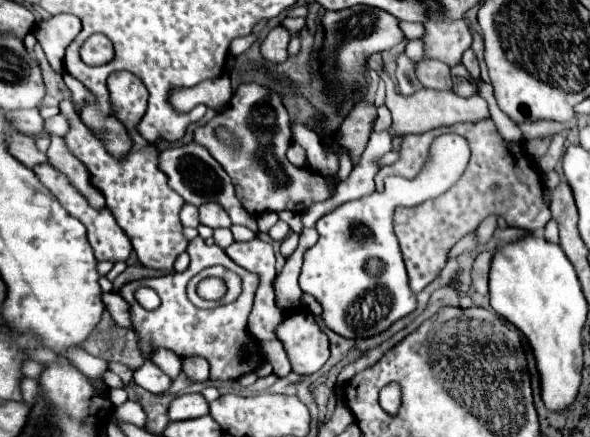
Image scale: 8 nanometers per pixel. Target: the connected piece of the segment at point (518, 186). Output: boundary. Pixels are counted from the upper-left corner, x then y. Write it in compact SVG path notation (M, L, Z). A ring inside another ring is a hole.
M482 120L476 124L454 124L448 128L436 128L424 134L410 134L402 138L400 148L400 160L384 166L378 174L376 184L382 186L384 178L390 174L402 176L402 178L414 178L418 170L422 168L422 162L428 156L430 142L444 132L456 132L464 136L470 144L472 156L470 162L460 176L460 180L442 196L428 200L424 204L418 204L414 208L396 208L394 212L394 232L398 236L406 272L410 278L410 290L418 294L424 286L428 286L444 268L448 250L468 232L472 232L484 218L496 214L504 216L508 226L522 228L534 234L542 234L546 222L550 220L550 210L544 202L544 186L540 172L534 164L530 164L530 158L526 158L524 148L520 144L504 140L492 120Z

